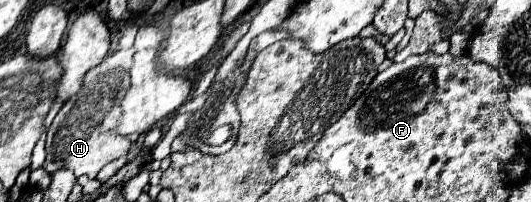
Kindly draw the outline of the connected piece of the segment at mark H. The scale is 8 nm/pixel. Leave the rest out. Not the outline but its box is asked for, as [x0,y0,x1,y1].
[42,47,134,179]

